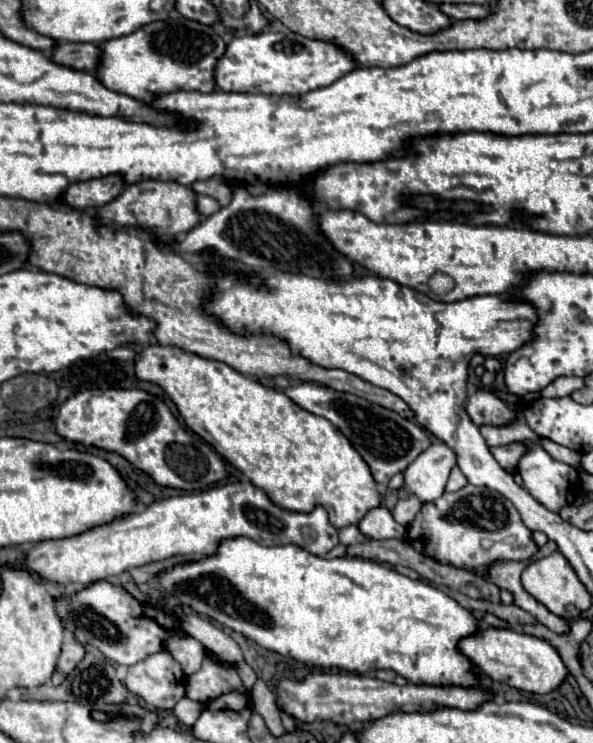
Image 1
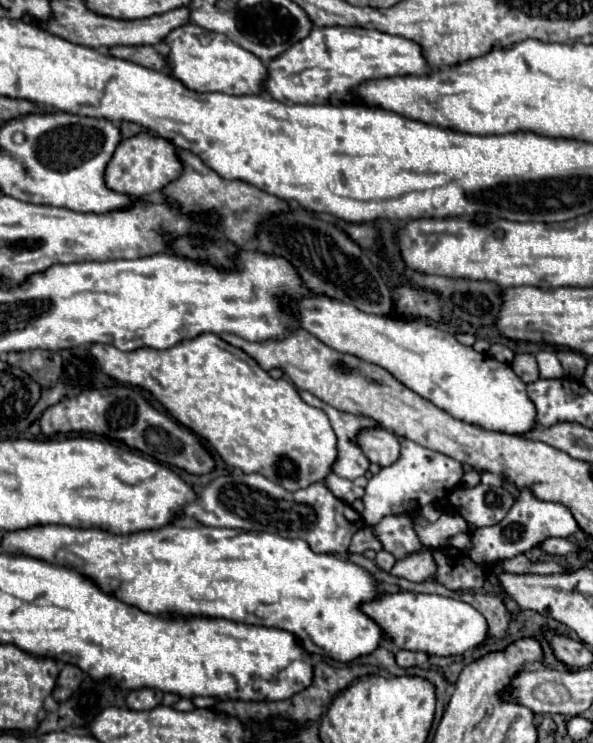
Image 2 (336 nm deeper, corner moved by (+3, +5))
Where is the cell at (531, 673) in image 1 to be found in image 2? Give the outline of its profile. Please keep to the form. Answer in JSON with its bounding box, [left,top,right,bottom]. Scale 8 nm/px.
[362,592,490,656]

